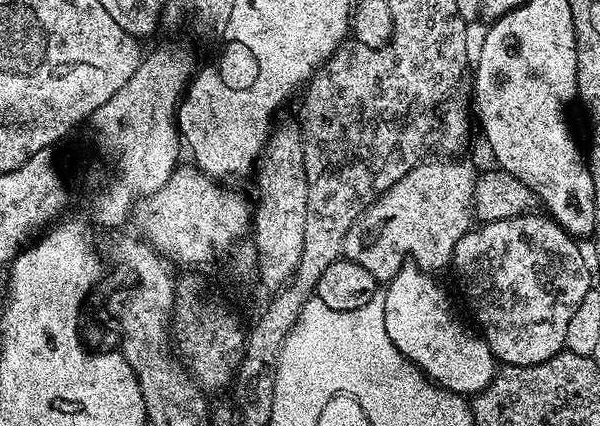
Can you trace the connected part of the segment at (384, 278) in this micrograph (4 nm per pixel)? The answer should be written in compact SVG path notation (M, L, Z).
M444 159L448 161L428 161L416 165L410 170L402 179L398 179L398 183L394 187L386 190L374 204L369 205L365 209L364 214L361 215L353 225L348 228L344 236L344 247L342 250L343 256L349 261L357 261L362 267L366 267L366 271L370 271L370 275L376 277L377 282L387 283L392 280L392 276L400 269L405 268L411 263L415 268L425 271L437 271L436 269L448 269L454 247L458 243L458 239L462 239L462 235L466 235L469 229L474 225L474 210L472 208L472 191L476 178L478 176L477 170L472 170L466 162L460 161L464 159Z

